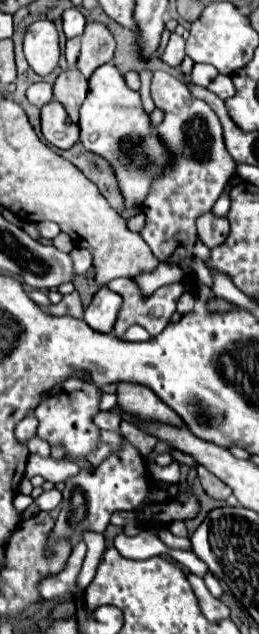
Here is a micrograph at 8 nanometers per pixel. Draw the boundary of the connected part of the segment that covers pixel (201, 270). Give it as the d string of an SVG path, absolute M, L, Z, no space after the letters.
M194 258L192 263L192 270L197 275L198 280L201 281L201 283L209 286L210 288L213 286L211 273L202 260Z

